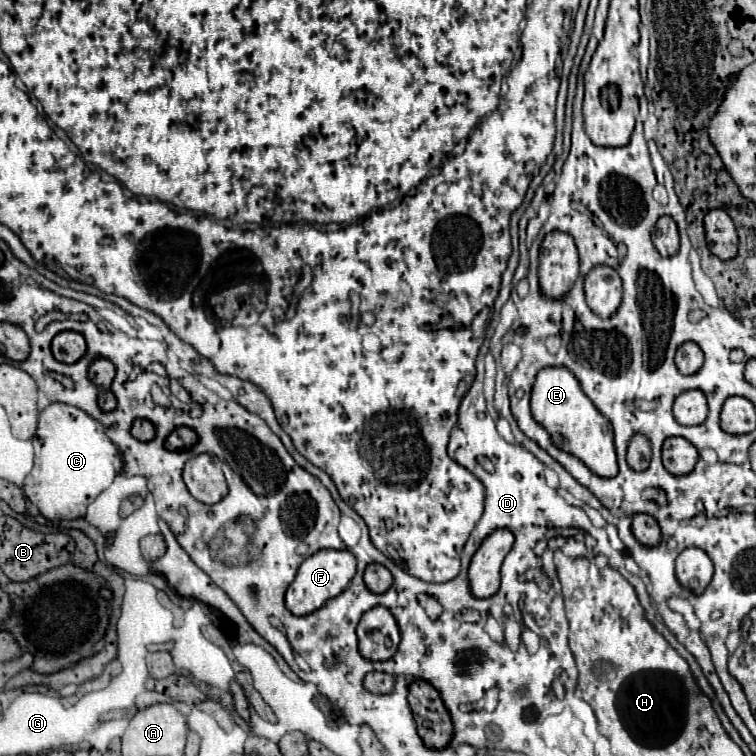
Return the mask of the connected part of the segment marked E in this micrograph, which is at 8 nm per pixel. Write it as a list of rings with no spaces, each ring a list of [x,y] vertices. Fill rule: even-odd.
[[[543,367],[537,373],[531,391],[531,413],[541,423],[553,443],[581,459],[595,475],[613,477],[617,475],[617,453],[613,427],[605,415],[593,405],[593,401],[583,393],[579,379],[567,367]]]

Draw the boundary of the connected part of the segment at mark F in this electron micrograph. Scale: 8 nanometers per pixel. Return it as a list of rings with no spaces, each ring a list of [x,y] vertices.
[[[321,549],[301,563],[295,581],[289,585],[289,589],[285,593],[285,607],[297,617],[305,617],[305,615],[321,609],[329,599],[337,597],[349,585],[353,575],[355,575],[355,557],[349,551]]]

